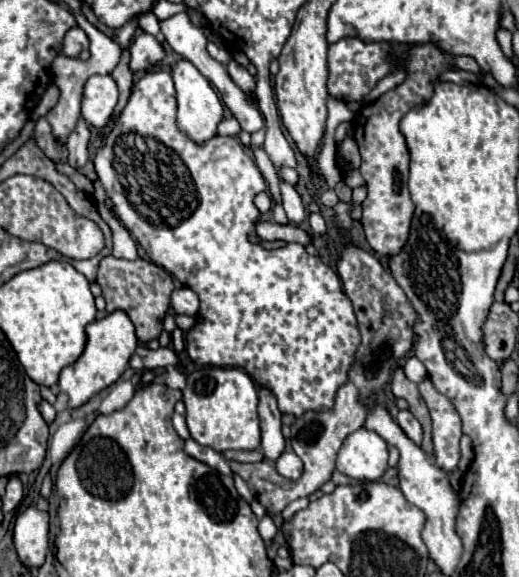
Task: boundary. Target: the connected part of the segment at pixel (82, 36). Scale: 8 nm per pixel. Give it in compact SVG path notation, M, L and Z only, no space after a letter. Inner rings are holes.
M74 27L66 33L64 37L64 45L62 45L62 53L66 57L78 57L84 49L88 49L88 37L80 27Z

